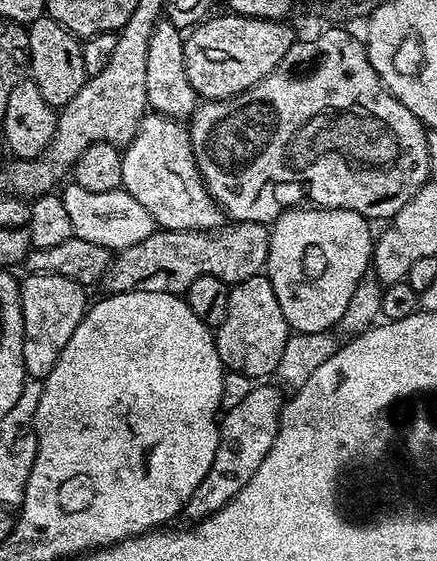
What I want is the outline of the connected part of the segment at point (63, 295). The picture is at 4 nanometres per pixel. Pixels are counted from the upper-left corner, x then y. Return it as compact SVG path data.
M32 272L24 277L19 285L19 293L23 315L25 370L28 377L42 378L49 374L49 370L53 370L53 366L57 366L61 350L65 350L69 338L73 338L73 330L77 330L81 318L87 313L88 289L73 282L73 278L61 278L57 274Z

